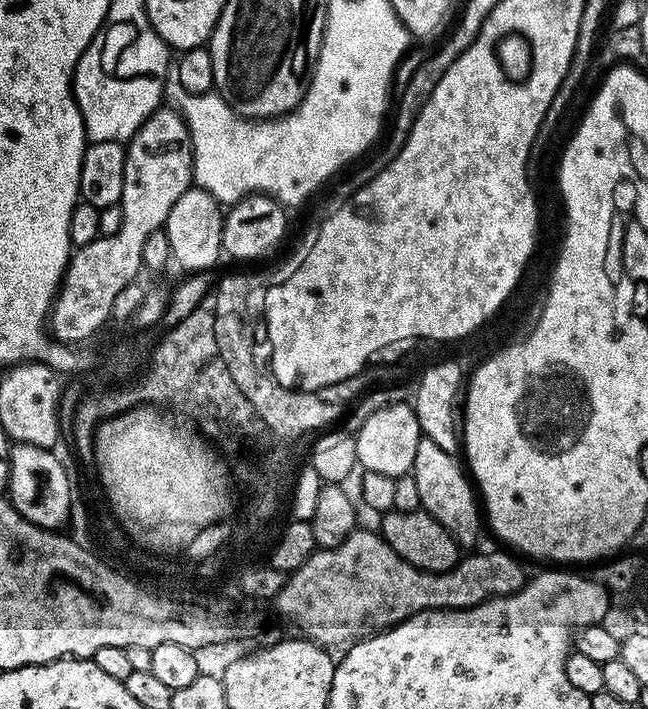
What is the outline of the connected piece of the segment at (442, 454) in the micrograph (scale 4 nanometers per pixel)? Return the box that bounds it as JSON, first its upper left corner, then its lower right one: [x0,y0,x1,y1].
[410,438,482,546]

